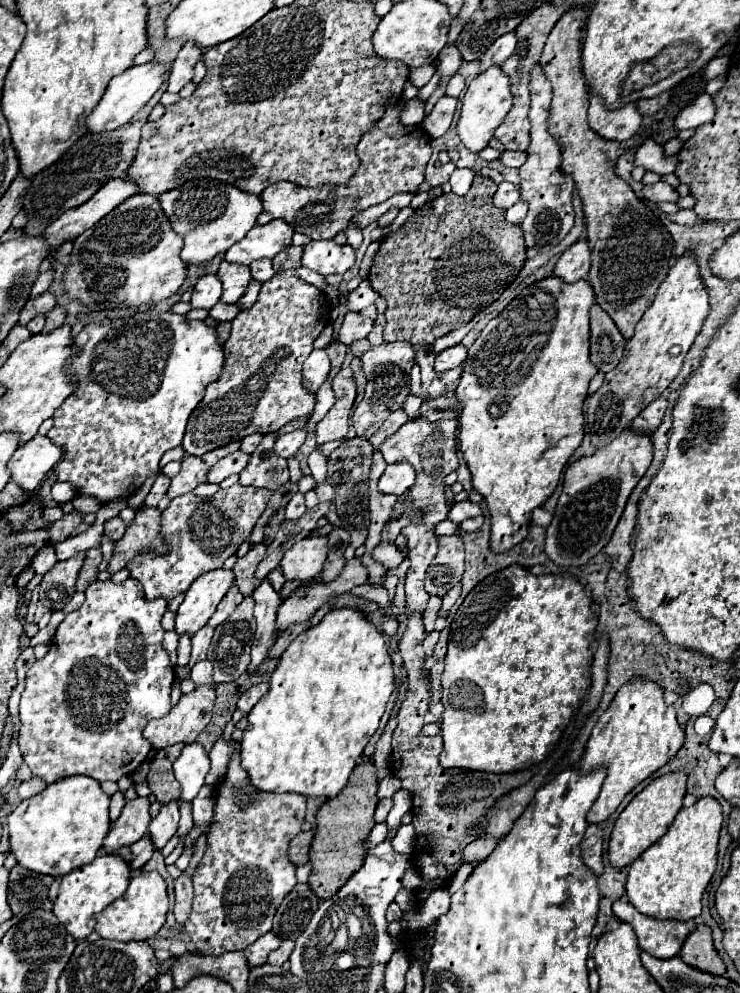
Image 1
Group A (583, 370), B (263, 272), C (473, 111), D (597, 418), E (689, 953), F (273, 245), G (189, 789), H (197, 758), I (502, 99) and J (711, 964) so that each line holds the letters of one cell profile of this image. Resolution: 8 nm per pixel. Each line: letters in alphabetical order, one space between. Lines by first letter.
A
B
C I
D
E J
F
G H

